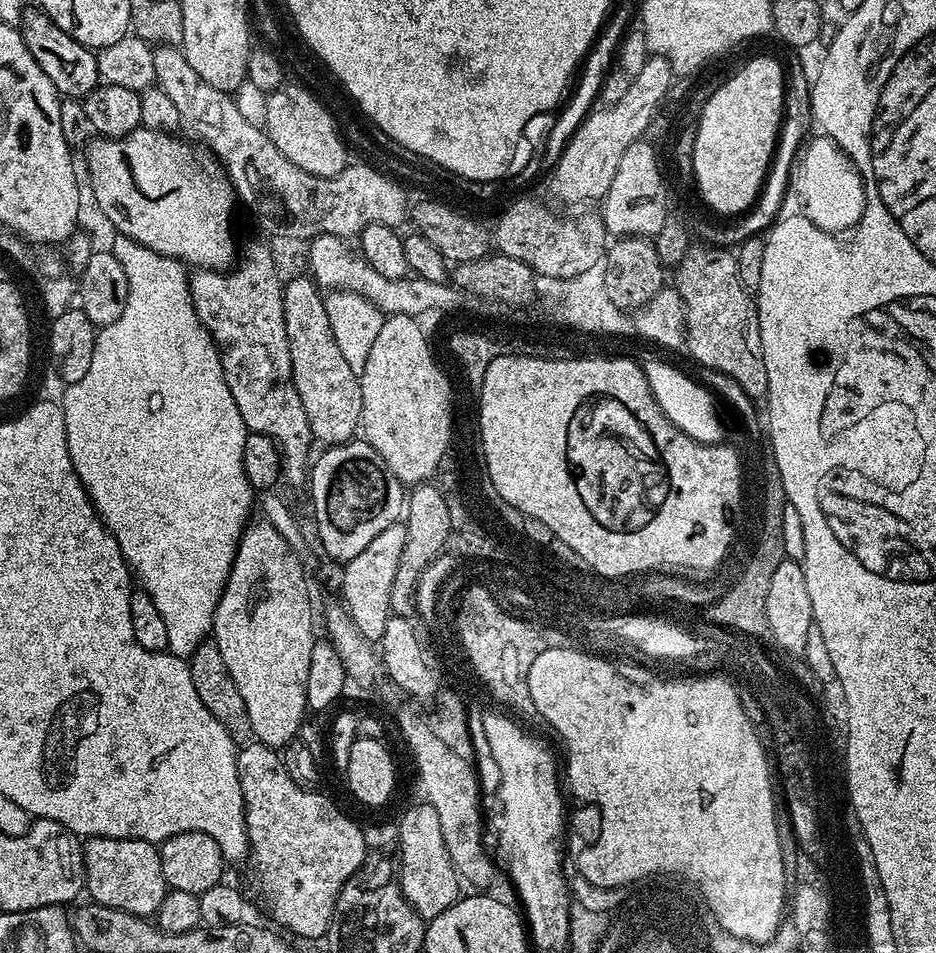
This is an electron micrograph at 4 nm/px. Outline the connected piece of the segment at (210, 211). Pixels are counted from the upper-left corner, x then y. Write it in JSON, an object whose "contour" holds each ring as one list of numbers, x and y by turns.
{"contour":[[139,127,133,130,133,132,126,133,125,136,120,136,116,140,109,140,107,138,96,138,91,141,87,145,86,148,86,157,88,159,88,166,89,166,89,174,90,174,90,182,93,184,93,192,94,197,97,198,97,204,101,207,102,213,106,214,106,218,113,223,114,227,117,230,119,235,125,236,126,238,130,238,134,242,138,242,142,246,146,246,150,250,154,250,158,254,162,254,163,256,169,256,170,258,174,258,175,260,179,260,181,264,185,266,191,266,193,269,196,270,228,270,233,267,234,261,237,259,238,256,238,248,236,252,236,236,232,233,232,211,235,210,236,204,238,208,238,197,235,192,232,190,232,183,224,175,224,169,220,167,219,163,211,155,203,154,204,156,199,156,198,153,195,152,194,149,191,148,190,145,187,144,184,140,179,140,179,135,173,134,171,132,160,132,157,128,146,128,146,127]]}

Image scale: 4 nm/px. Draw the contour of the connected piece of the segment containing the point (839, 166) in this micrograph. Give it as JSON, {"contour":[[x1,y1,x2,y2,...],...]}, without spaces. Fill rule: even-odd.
{"contour":[[817,135,818,138,807,141,801,151,794,170,794,192,802,198,803,215,816,226,829,234,844,234,851,231,863,220,865,212,865,186,860,172,852,164,852,160,828,136]]}

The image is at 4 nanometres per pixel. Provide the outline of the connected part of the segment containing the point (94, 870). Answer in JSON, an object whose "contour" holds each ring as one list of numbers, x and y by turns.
{"contour":[[90,836,83,841,84,882,95,903,114,910,126,910,135,916,155,917,170,889,162,878,162,862,157,845,145,840,123,840]]}

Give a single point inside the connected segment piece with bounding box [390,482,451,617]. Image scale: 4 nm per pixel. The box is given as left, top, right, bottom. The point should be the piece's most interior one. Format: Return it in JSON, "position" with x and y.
{"position":[425,530]}

